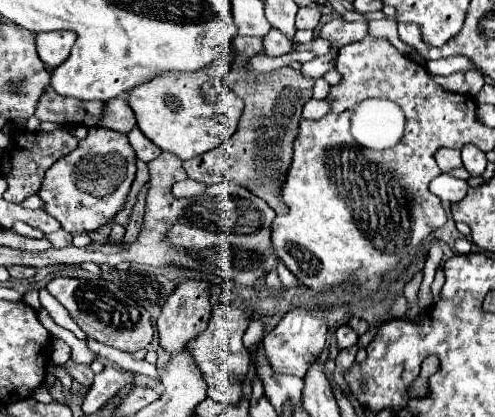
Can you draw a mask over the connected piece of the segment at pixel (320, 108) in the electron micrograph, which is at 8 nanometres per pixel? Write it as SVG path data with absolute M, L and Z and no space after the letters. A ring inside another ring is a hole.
M308 100L304 106L304 118L306 120L320 120L328 112L326 100Z

